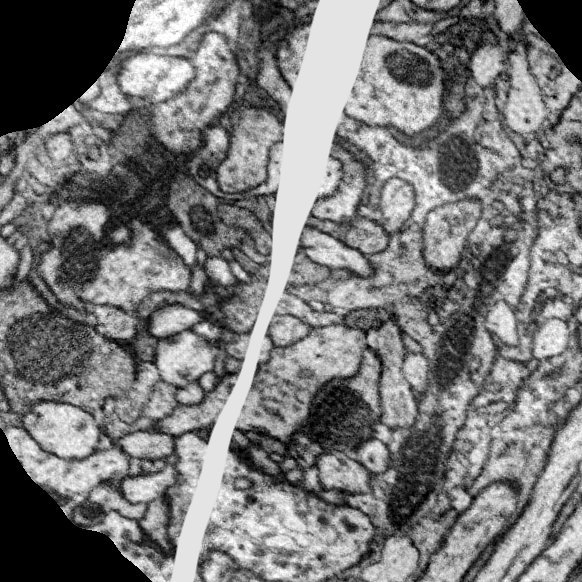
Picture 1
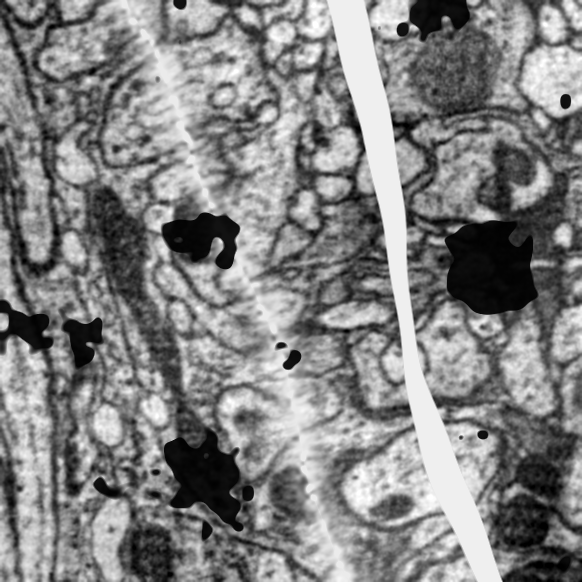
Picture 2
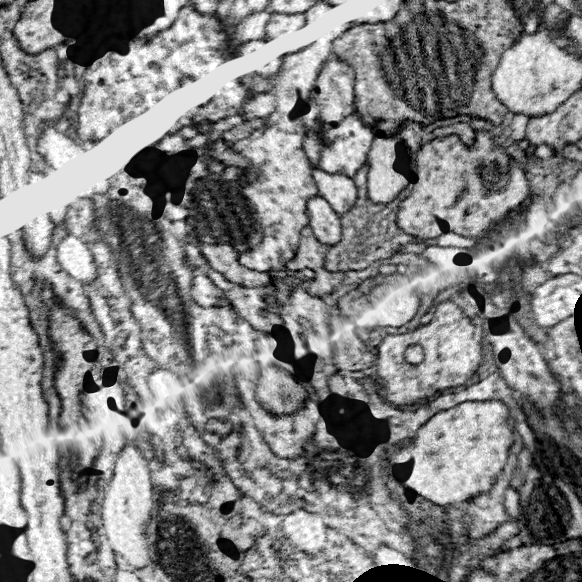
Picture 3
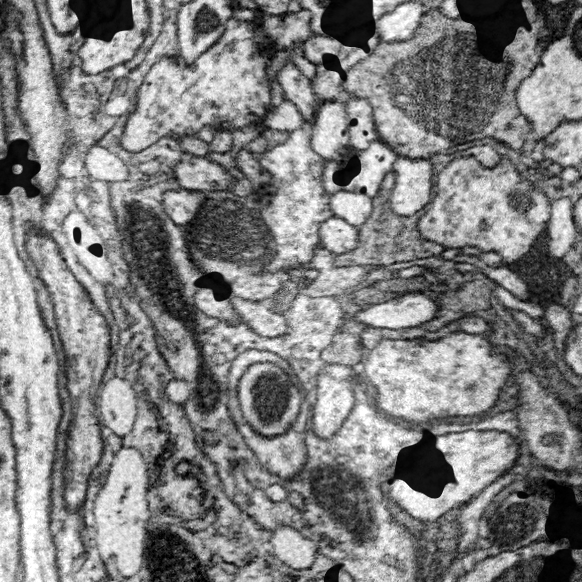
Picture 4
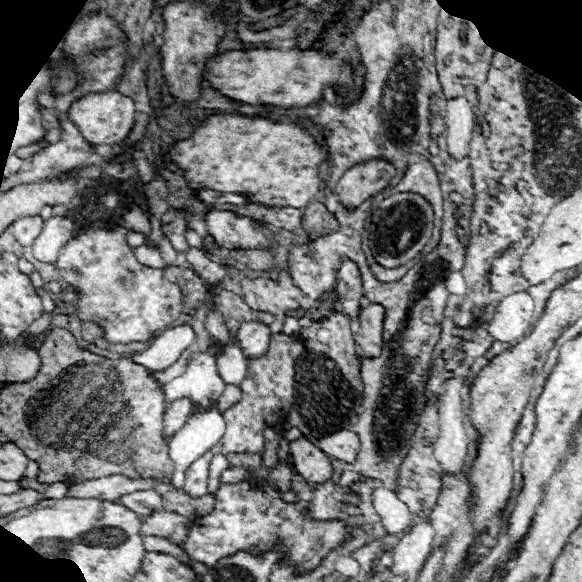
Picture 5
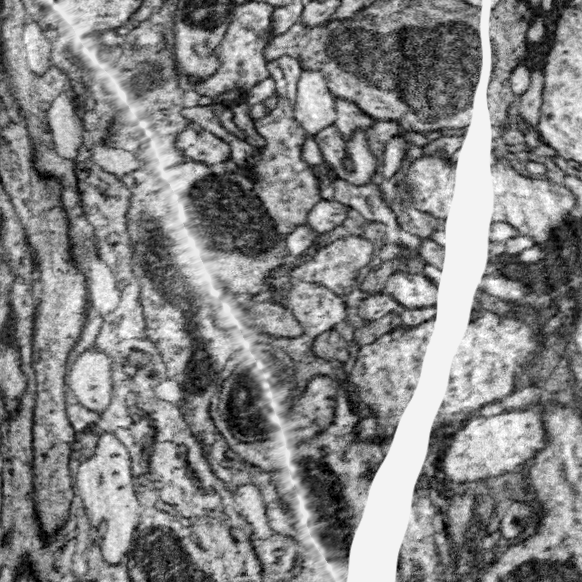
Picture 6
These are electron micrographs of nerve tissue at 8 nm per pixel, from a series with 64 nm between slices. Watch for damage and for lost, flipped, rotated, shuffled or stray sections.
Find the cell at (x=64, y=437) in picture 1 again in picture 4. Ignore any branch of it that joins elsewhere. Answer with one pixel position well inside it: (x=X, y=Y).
(x=398, y=25)

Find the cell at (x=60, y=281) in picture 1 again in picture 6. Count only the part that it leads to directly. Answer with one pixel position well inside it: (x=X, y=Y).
(x=531, y=206)

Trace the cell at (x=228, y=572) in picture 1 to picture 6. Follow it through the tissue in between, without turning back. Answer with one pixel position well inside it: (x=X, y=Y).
(x=206, y=12)

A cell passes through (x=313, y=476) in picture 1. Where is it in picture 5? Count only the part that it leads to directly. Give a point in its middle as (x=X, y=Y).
(x=299, y=486)

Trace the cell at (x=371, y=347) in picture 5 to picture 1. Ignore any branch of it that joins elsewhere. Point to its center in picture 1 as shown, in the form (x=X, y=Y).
(x=415, y=367)

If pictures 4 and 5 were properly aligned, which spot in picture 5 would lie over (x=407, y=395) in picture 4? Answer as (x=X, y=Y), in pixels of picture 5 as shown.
(x=294, y=159)

